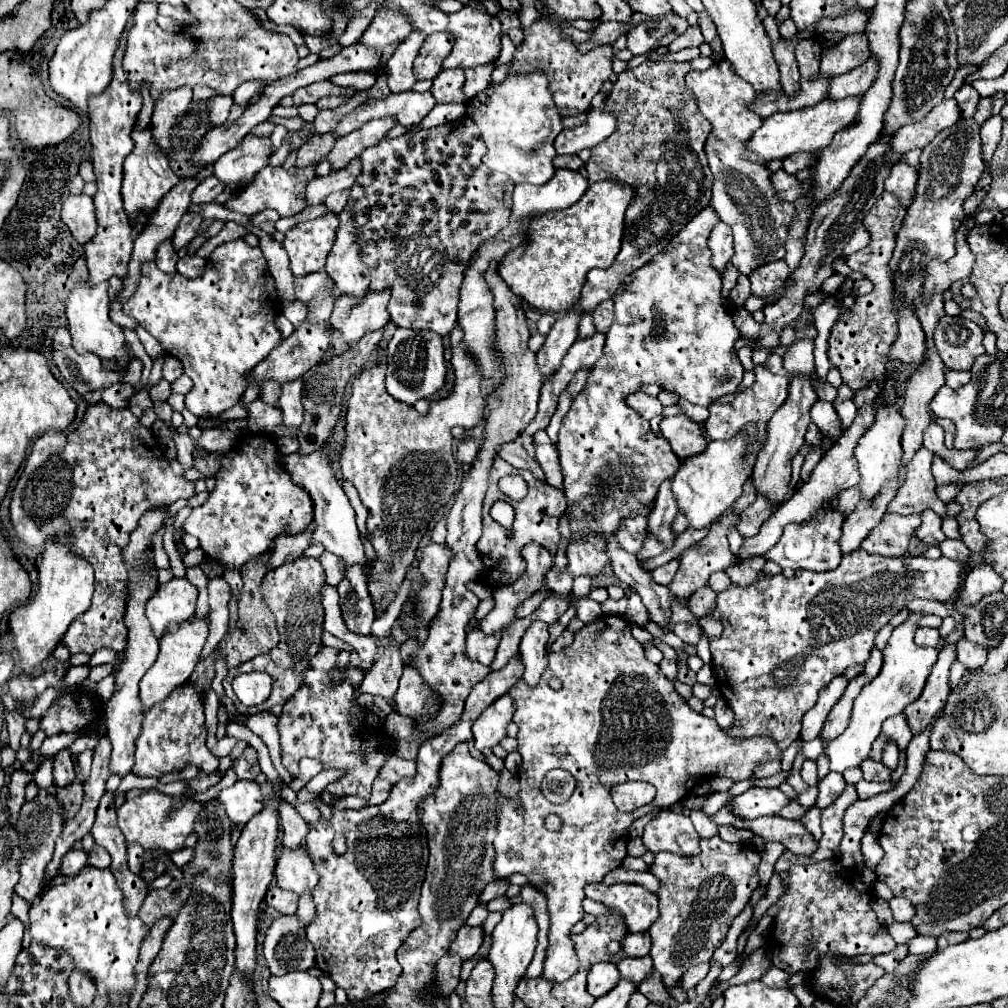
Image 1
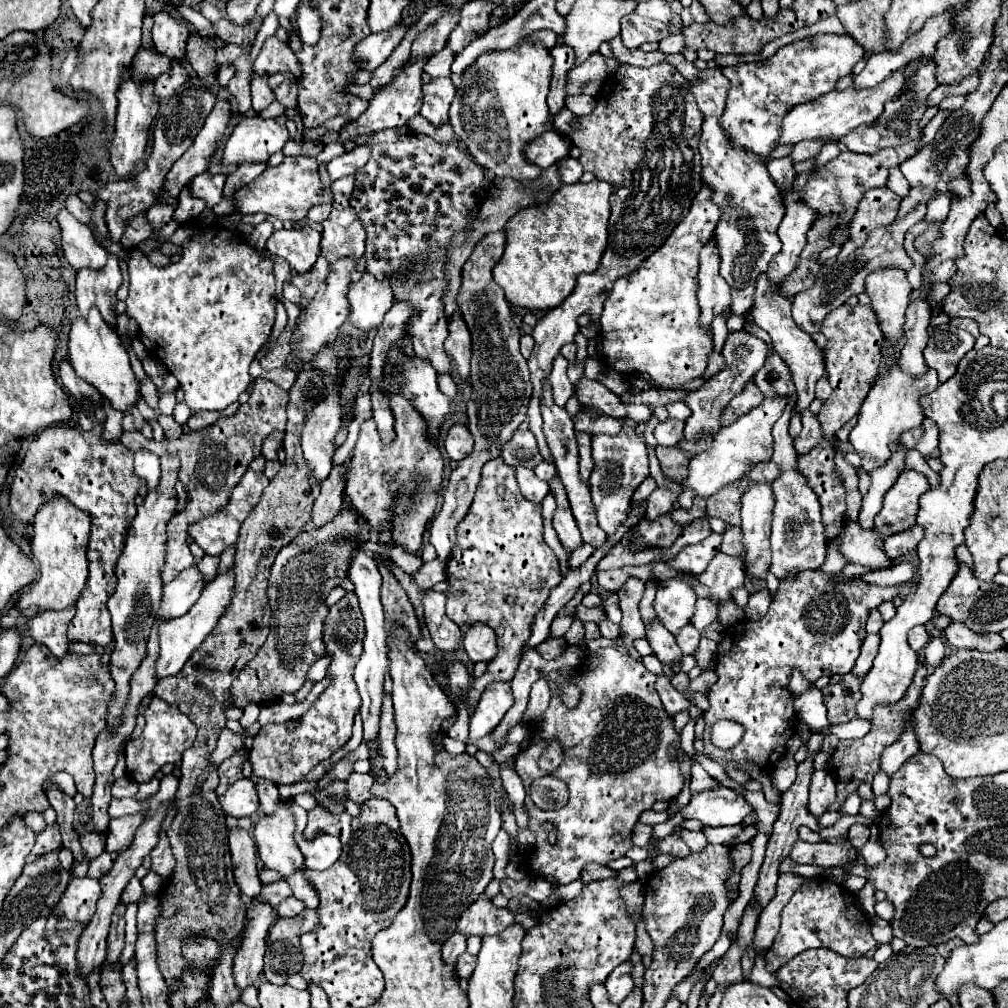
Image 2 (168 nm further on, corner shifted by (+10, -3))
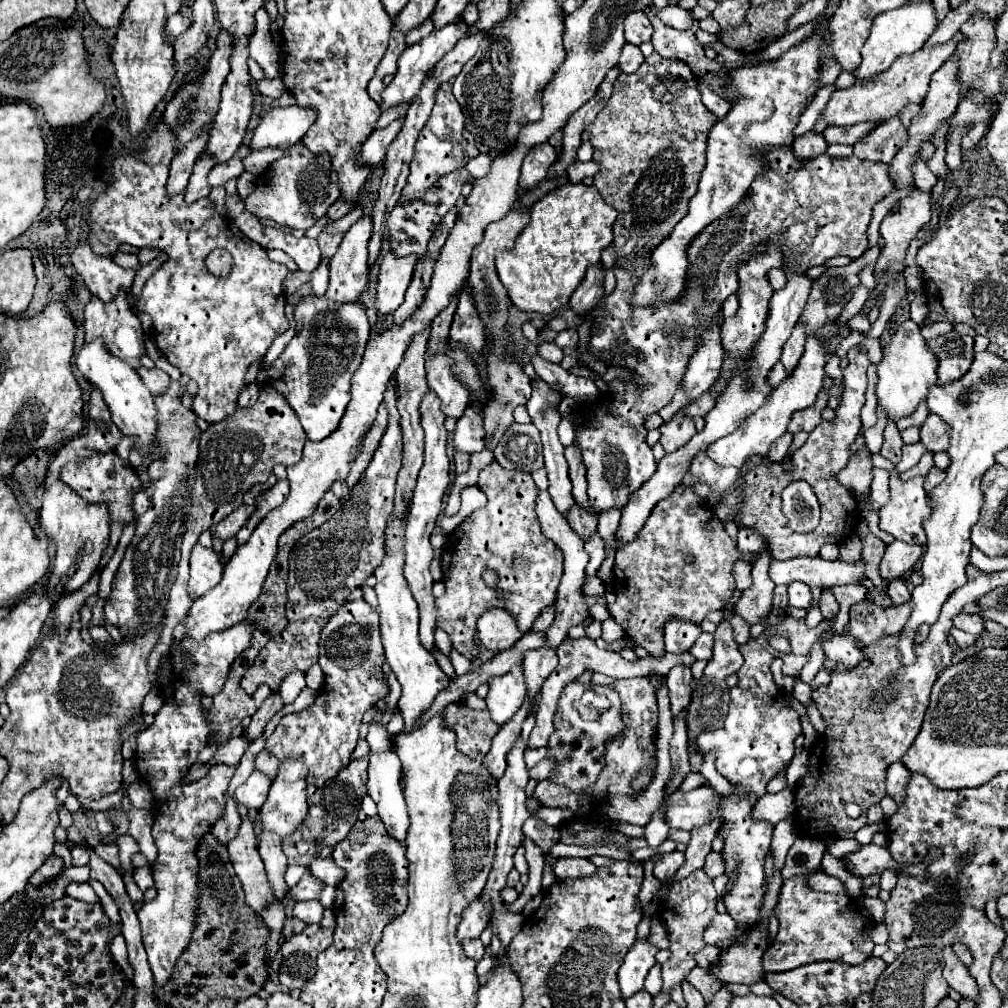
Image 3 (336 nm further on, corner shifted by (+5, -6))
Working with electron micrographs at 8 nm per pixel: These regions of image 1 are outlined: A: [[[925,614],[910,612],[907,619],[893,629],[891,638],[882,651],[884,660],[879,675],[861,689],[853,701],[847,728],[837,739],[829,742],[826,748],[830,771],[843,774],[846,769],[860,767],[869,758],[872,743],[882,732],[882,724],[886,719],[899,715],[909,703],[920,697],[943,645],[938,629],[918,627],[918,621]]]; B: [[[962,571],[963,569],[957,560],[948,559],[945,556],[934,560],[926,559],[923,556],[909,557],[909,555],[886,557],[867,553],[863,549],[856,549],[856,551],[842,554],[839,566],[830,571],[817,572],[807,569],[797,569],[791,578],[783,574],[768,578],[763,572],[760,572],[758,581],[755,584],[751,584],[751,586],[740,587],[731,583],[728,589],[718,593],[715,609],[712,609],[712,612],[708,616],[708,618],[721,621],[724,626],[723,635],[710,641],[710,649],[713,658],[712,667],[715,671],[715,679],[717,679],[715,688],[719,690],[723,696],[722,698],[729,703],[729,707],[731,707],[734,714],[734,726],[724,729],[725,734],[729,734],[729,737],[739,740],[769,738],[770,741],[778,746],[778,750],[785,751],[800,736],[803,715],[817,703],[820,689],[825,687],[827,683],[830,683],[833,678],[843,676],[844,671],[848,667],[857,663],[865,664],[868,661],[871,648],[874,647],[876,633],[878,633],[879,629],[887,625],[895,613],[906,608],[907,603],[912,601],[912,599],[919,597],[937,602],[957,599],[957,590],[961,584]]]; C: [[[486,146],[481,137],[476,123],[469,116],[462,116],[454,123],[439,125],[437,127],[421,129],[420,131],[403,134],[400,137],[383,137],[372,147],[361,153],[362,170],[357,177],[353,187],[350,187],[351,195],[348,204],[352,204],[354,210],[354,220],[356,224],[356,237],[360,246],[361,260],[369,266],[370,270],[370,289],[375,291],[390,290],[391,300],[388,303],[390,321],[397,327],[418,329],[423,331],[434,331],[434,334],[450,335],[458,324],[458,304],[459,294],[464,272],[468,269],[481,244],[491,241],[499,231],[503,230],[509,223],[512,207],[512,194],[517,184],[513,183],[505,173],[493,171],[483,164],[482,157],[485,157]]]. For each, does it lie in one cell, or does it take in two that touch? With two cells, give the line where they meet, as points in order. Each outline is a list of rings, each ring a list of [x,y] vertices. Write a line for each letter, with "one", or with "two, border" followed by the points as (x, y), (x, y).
A: two, border (918, 627), (914, 633), (913, 640), (919, 646), (936, 647), (938, 649)
B: one
C: one

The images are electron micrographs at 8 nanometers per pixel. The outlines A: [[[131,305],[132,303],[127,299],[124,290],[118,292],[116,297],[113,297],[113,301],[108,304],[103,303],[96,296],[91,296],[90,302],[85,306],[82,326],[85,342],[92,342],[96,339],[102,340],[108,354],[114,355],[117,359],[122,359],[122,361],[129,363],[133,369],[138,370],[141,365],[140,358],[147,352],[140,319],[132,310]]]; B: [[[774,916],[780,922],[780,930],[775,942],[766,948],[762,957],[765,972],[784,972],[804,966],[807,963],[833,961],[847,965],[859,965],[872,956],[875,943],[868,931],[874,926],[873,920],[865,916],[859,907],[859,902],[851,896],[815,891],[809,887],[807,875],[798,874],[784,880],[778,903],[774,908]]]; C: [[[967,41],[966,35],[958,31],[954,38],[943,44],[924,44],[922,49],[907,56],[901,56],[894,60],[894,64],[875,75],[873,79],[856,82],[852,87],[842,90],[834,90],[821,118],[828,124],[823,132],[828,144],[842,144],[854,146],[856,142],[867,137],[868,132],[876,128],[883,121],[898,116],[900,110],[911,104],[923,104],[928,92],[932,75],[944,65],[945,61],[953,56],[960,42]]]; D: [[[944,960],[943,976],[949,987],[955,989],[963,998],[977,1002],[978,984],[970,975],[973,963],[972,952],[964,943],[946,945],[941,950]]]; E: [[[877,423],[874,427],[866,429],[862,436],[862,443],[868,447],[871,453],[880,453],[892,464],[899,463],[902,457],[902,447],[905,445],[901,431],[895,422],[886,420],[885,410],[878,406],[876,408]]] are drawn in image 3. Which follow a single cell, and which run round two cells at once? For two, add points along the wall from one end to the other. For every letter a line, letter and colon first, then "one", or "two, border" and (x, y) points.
A: one
B: one
C: two, border (880, 122), (863, 121), (848, 125), (830, 124), (828, 126)
D: two, border (953, 946), (952, 951), (969, 967)
E: two, border (887, 420), (881, 433), (882, 444), (879, 448), (880, 452)

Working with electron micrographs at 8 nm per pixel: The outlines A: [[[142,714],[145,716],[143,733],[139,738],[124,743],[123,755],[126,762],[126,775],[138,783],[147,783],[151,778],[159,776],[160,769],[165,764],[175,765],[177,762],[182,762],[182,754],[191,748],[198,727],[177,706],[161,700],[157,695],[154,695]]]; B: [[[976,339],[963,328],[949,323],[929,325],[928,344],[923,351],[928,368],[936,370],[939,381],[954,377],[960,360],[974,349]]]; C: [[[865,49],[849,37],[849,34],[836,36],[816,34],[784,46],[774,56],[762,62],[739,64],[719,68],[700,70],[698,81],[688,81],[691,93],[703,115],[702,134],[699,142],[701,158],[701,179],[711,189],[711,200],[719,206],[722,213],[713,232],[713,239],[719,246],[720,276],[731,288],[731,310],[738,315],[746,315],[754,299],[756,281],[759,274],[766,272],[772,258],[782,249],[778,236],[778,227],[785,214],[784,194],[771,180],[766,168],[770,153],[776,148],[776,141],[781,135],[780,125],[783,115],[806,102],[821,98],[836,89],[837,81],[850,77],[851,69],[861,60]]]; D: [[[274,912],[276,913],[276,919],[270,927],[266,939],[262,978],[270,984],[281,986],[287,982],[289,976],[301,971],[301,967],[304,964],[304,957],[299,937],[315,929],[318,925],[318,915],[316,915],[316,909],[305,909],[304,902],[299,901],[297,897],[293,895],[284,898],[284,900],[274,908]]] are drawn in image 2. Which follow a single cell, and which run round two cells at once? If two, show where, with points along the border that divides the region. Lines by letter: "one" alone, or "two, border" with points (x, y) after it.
A: one
B: one
C: two, border (722, 68), (730, 85), (718, 122), (727, 136), (738, 146), (749, 148), (765, 161)
D: two, border (304, 908), (302, 912), (296, 915), (276, 917)

